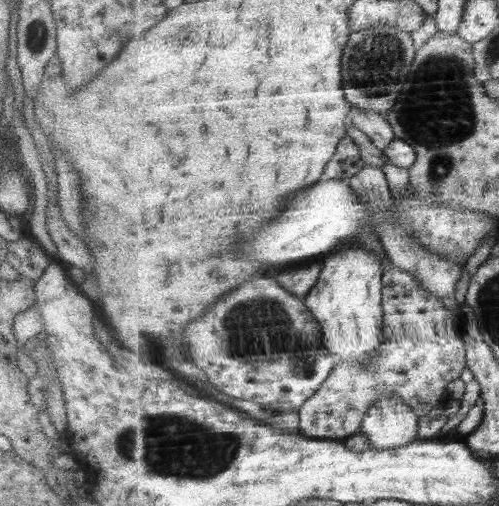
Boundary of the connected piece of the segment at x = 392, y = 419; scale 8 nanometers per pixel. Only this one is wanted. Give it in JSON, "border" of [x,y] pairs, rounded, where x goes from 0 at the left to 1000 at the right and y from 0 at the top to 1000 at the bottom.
{"border":[[[764,783],[760,794],[739,806],[725,846],[725,854],[745,875],[745,885],[804,885],[838,870],[840,824],[804,787]]]}

